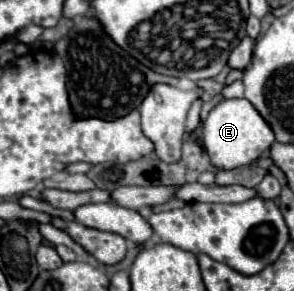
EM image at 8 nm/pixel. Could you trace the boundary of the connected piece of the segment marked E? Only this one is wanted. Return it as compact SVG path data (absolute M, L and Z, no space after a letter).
M224 99L210 111L208 119L204 121L202 141L210 157L210 163L222 171L230 171L236 167L256 163L258 157L266 153L276 139L270 125L260 117L252 103L248 103L248 99Z

